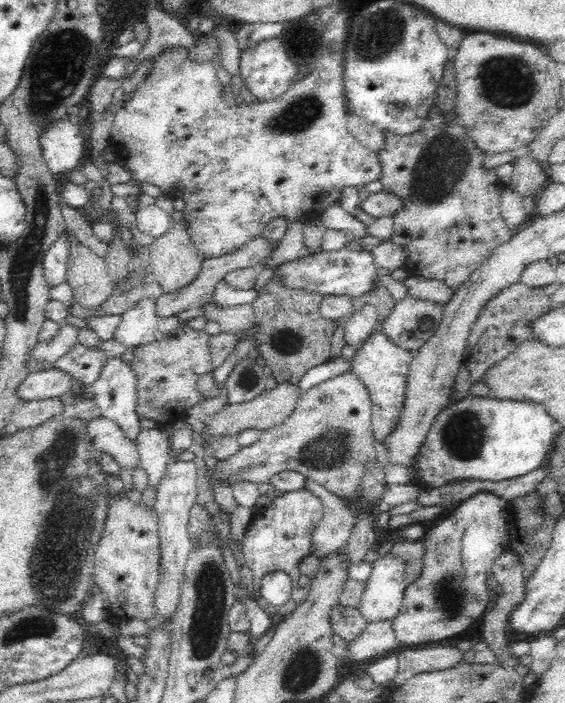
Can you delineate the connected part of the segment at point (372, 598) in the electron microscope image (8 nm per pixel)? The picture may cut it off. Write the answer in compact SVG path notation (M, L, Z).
M388 553L371 566L372 574L365 582L359 611L369 623L392 621L402 608L404 591L409 584L405 580L406 563Z

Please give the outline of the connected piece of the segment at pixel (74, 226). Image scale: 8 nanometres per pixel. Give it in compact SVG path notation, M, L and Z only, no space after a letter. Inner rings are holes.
M60 198L59 207L68 232L86 247L90 247L95 255L103 259L107 255L109 243L102 242L92 230L89 220L84 218L83 210L68 206Z

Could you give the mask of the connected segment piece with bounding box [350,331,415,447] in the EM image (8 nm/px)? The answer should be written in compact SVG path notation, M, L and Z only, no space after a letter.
M382 331L370 335L352 358L350 371L368 387L372 401L372 428L375 439L384 447L388 444L390 432L400 420L404 406L404 394L408 380L408 368L414 360L415 351L396 346Z

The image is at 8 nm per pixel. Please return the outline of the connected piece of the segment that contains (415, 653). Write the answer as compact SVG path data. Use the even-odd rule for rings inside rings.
M436 646L436 648L401 647L398 674L389 684L391 687L402 686L412 676L420 672L434 672L452 668L463 660L463 652L456 646Z

